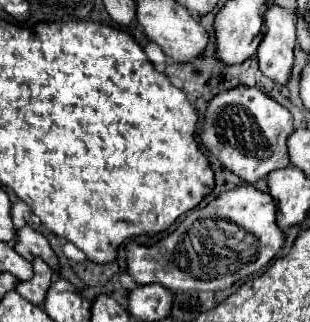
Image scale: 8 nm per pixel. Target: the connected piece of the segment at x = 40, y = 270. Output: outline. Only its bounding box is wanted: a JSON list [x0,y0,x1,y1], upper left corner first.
[16,258,52,306]

